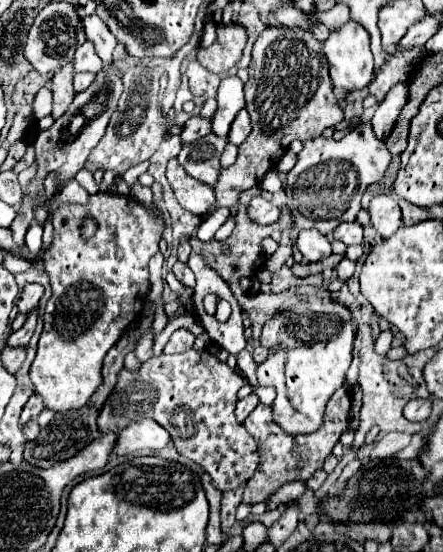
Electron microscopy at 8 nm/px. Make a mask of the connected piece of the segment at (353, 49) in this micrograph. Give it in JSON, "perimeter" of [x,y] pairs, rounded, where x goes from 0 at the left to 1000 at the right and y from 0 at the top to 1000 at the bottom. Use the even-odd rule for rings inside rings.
{"perimeter":[[[786,38],[772,53],[749,56],[745,67],[731,74],[731,96],[745,114],[745,139],[754,150],[754,161],[772,172],[795,165],[817,165],[835,154],[844,139],[844,107],[835,92],[835,63],[826,53],[799,38]]]}

